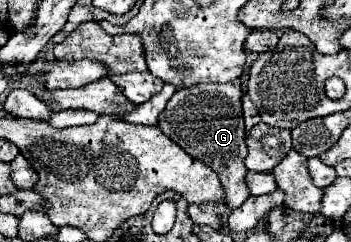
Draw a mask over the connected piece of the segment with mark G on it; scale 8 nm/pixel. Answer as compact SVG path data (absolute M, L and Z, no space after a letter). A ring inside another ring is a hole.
M241 80L223 82L223 84L197 84L195 88L181 88L167 102L165 110L159 116L159 128L177 142L189 156L205 162L213 172L219 174L219 180L225 188L225 202L231 208L241 206L249 198L245 186L245 122L241 116Z

